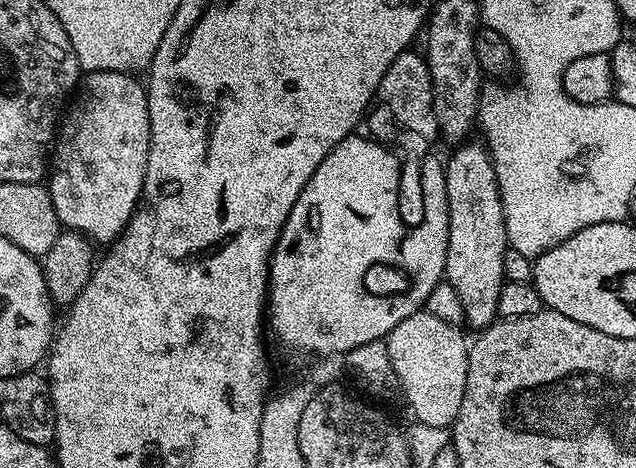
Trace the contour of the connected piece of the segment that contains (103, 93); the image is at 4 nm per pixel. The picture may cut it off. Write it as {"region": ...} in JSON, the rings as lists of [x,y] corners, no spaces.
{"region":[[[116,71],[87,72],[77,86],[74,106],[67,117],[65,114],[52,145],[48,188],[59,226],[69,227],[98,247],[109,246],[122,236],[142,197],[150,150],[150,116],[146,85],[138,80],[137,76]]]}

